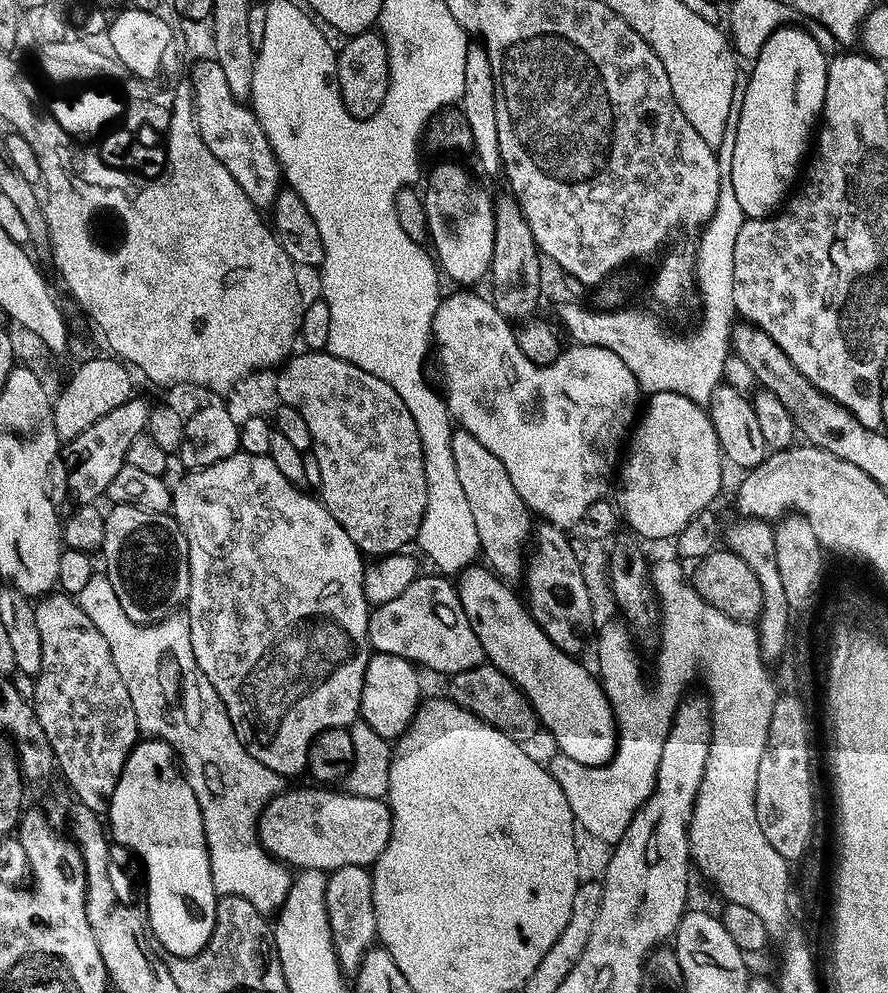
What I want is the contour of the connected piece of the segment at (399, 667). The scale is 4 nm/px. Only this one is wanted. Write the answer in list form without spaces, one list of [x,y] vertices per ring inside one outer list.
[[[377,653],[368,664],[367,674],[364,676],[361,719],[384,740],[397,741],[407,732],[416,716],[424,696],[417,672],[419,673],[414,664],[393,655]]]

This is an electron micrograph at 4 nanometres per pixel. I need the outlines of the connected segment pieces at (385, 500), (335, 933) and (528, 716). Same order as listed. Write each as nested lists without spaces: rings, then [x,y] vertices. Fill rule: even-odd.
[[[304,350],[301,353],[301,356],[299,354],[293,355],[279,369],[278,375],[280,377],[276,380],[276,392],[280,395],[282,403],[289,404],[289,409],[292,412],[302,414],[304,426],[308,429],[310,437],[311,451],[313,453],[316,451],[316,468],[320,471],[321,484],[321,493],[319,492],[319,495],[322,497],[324,507],[336,519],[338,526],[342,526],[342,530],[346,530],[346,534],[350,534],[350,542],[354,542],[354,546],[358,546],[365,557],[379,558],[403,553],[407,549],[404,548],[407,544],[415,545],[419,541],[420,527],[423,526],[424,515],[428,512],[426,453],[423,450],[423,442],[419,436],[418,425],[414,422],[414,414],[410,414],[410,410],[406,406],[406,402],[398,394],[398,390],[394,390],[394,386],[382,382],[382,378],[374,378],[374,374],[366,374],[366,370],[362,370],[342,358],[332,356],[326,350],[323,352]]]
[[[350,866],[331,873],[326,890],[326,910],[340,970],[344,974],[355,974],[362,966],[365,954],[372,951],[378,940],[371,871]]]
[[[485,662],[480,668],[458,673],[451,677],[450,684],[447,695],[457,706],[472,712],[479,720],[484,720],[491,728],[497,728],[517,744],[528,746],[536,731],[541,731],[541,722],[532,709],[532,703],[524,697],[524,691],[491,664]]]

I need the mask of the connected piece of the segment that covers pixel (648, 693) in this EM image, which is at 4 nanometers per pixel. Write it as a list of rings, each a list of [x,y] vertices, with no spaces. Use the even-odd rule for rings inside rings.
[[[604,627],[599,629],[598,676],[616,710],[618,747],[615,760],[606,768],[584,768],[578,762],[563,758],[555,758],[546,764],[556,784],[562,786],[562,794],[566,794],[566,802],[570,802],[570,810],[577,825],[583,831],[585,828],[594,839],[602,840],[609,846],[615,846],[624,839],[632,819],[648,801],[666,738],[685,695],[680,688],[668,688],[668,672],[664,672],[664,692],[652,692],[649,681],[644,680],[643,670],[636,665],[632,643],[630,636],[612,636],[612,640],[608,640],[608,631]]]

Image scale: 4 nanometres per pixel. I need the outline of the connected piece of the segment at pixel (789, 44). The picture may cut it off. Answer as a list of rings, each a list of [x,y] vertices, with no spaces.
[[[780,27],[766,42],[760,56],[754,61],[756,69],[748,80],[748,89],[745,92],[743,89],[742,103],[738,108],[742,114],[742,122],[739,125],[738,147],[735,149],[733,182],[748,220],[767,220],[785,207],[793,191],[792,183],[795,180],[797,183],[801,175],[800,163],[807,152],[809,155],[808,139],[811,136],[813,139],[824,114],[829,57],[824,57],[819,42],[810,33],[794,27]]]

